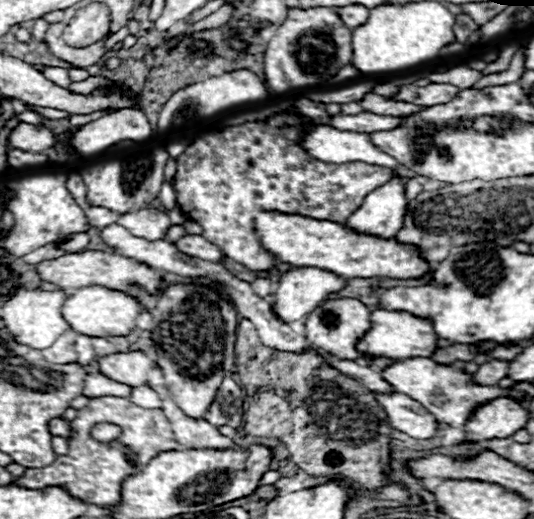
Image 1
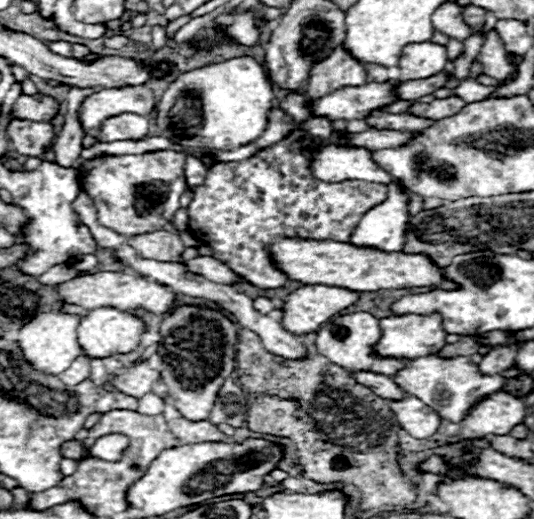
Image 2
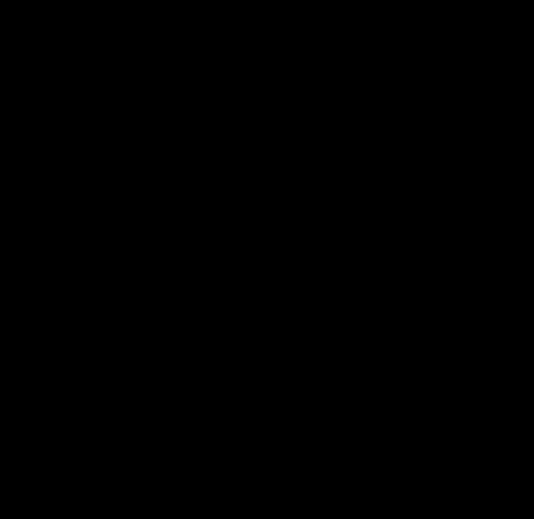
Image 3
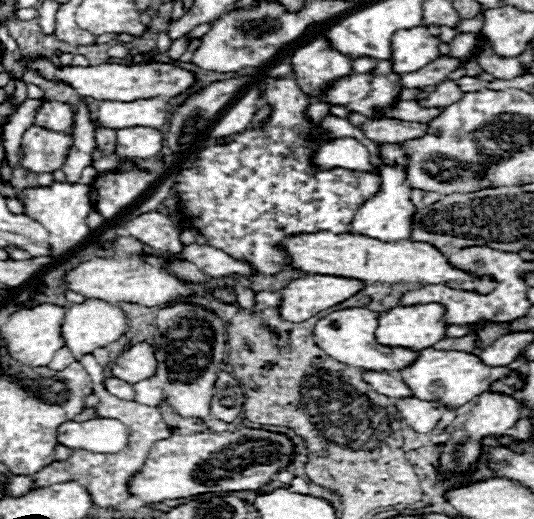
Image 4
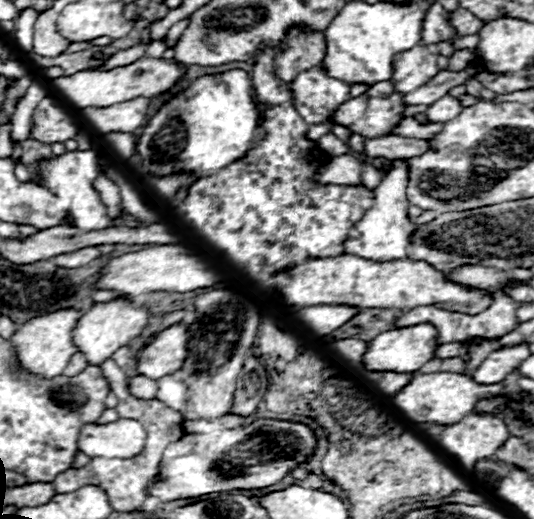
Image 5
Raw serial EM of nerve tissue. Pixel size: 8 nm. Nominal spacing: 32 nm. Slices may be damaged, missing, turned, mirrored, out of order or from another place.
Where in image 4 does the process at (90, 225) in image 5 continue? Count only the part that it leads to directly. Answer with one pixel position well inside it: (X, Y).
(62, 209)

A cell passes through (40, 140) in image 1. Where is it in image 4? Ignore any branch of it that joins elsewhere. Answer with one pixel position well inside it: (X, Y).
(55, 116)

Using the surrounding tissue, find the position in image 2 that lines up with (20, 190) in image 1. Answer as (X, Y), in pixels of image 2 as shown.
(27, 209)

